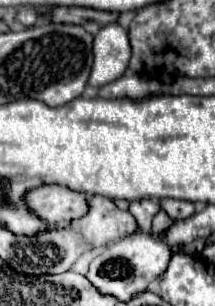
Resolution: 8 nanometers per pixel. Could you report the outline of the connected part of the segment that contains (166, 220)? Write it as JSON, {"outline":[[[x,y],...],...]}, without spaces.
{"outline":[[[160,210],[160,212],[154,216],[154,222],[152,222],[154,236],[162,236],[162,232],[164,232],[172,222],[174,222],[174,220],[172,220],[164,210]]]}

